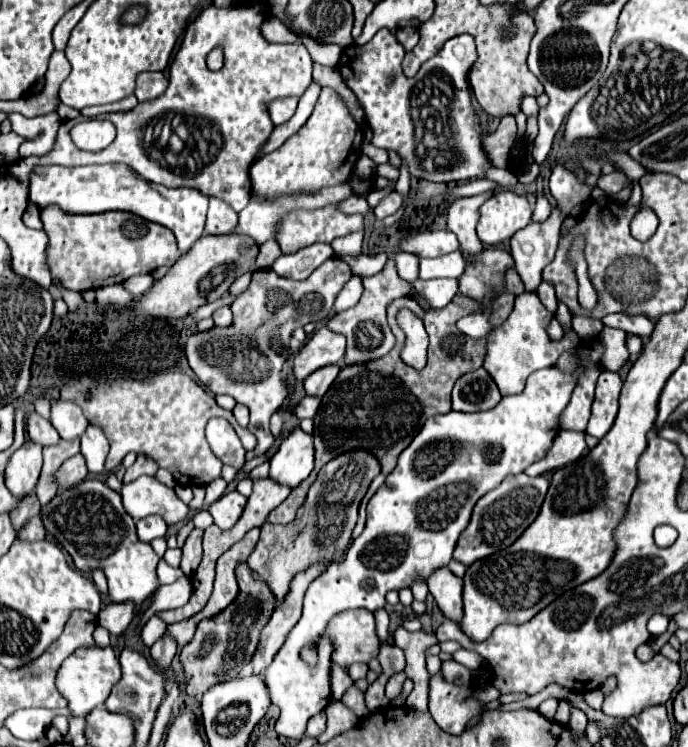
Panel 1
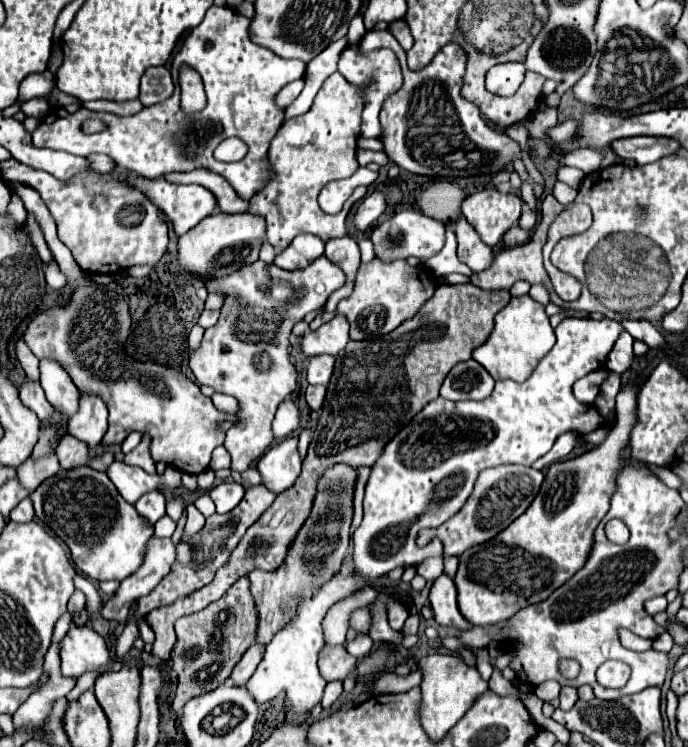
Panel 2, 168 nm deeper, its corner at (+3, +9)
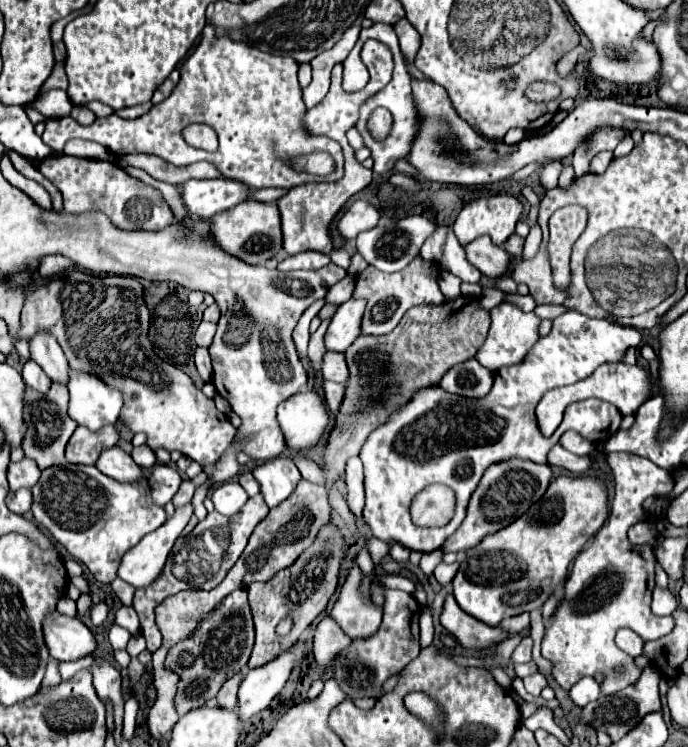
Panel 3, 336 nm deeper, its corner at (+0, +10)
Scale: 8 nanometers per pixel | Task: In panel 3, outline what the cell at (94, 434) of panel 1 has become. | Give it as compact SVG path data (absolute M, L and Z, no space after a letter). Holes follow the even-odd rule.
M70 369L70 407L68 415L92 431L112 425L122 409L120 391L104 385L98 377Z

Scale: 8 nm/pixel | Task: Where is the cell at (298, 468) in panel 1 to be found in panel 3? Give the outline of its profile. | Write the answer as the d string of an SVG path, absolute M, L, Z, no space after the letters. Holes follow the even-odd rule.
M284 455L258 465L252 475L260 483L260 493L264 495L268 507L276 507L284 499L288 499L300 481L300 471L292 463L292 459Z

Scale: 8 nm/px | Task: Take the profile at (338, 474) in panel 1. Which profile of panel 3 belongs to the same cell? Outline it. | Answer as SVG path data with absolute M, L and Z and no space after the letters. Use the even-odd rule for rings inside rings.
M328 521L328 525L324 525L324 529L320 529L320 533L316 535L316 541L294 561L292 567L276 573L276 577L272 577L266 583L252 583L248 587L250 609L256 625L256 645L252 649L248 667L258 667L272 661L280 651L288 649L298 641L302 631L326 609L328 599L338 587L344 559L346 559L346 547L342 531L334 525L334 521ZM286 615L294 619L294 627L286 637L280 637L276 635L276 625Z

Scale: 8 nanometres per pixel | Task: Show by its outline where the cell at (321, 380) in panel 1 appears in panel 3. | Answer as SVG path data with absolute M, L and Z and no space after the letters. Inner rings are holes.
M324 353L324 359L322 359L322 377L328 379L328 381L336 381L336 383L346 383L348 379L348 367L346 367L346 361L344 361L344 353Z

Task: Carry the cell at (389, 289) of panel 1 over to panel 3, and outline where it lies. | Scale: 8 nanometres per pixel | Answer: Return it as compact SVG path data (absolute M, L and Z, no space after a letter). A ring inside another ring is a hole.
M416 257L406 269L398 273L382 273L376 267L368 265L358 277L356 277L356 287L354 287L354 299L366 299L366 311L362 317L362 333L364 335L386 335L390 333L404 313L422 303L444 303L444 295L438 287L438 269L434 269L432 261L422 261Z

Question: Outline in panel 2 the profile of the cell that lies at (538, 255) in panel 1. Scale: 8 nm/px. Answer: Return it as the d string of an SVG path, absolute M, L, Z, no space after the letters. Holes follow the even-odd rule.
M513 226L513 230L509 230L509 234L505 234L505 238L503 238L505 246L521 246L527 240L529 240L529 232L521 230L519 226Z

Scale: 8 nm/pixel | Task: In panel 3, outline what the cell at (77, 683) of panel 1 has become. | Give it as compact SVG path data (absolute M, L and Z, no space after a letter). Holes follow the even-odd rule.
M58 611L44 621L44 639L50 655L58 661L78 661L94 655L98 647L96 637L78 617L70 619Z

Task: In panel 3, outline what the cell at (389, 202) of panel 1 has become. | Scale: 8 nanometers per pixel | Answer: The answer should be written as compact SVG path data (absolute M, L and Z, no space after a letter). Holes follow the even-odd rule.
M356 201L344 213L344 217L338 221L338 231L346 239L354 239L354 237L358 237L358 233L376 227L378 219L380 219L380 211L372 203L368 203L368 201Z

